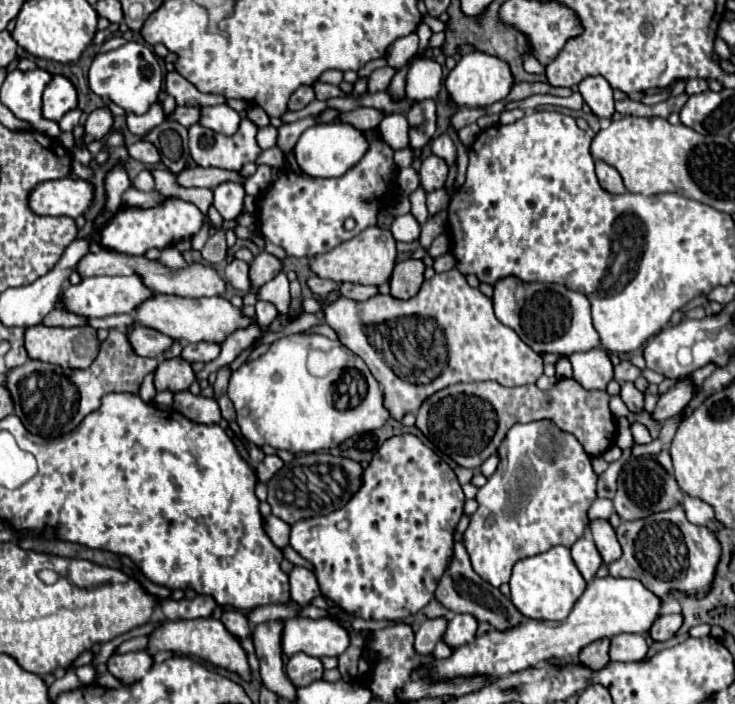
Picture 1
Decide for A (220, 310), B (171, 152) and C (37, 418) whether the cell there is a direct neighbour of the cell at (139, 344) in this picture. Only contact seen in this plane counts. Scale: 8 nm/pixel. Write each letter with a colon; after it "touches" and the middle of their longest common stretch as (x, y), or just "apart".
A: touches (154, 328)
B: apart
C: touches (136, 352)

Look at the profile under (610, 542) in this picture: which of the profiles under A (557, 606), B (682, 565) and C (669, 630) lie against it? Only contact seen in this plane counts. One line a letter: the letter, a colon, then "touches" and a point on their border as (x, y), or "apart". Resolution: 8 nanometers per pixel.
A: apart
B: touches (620, 546)
C: apart

